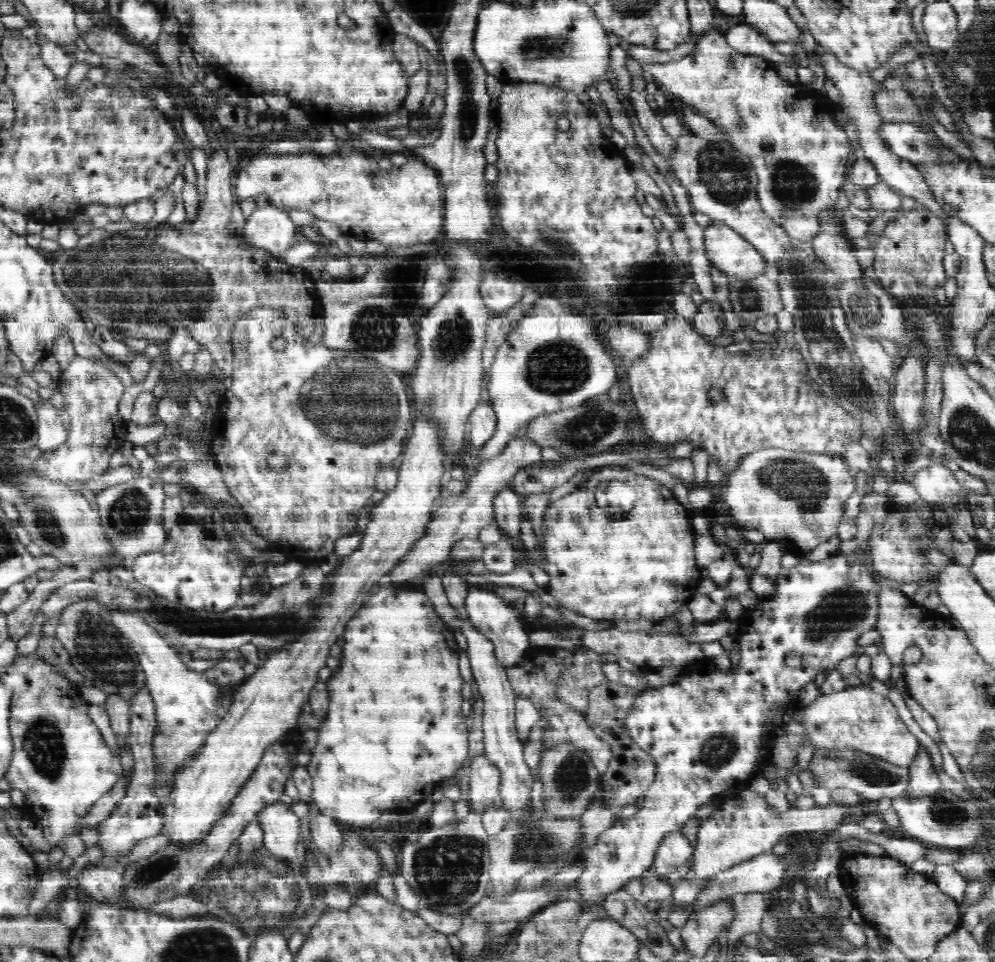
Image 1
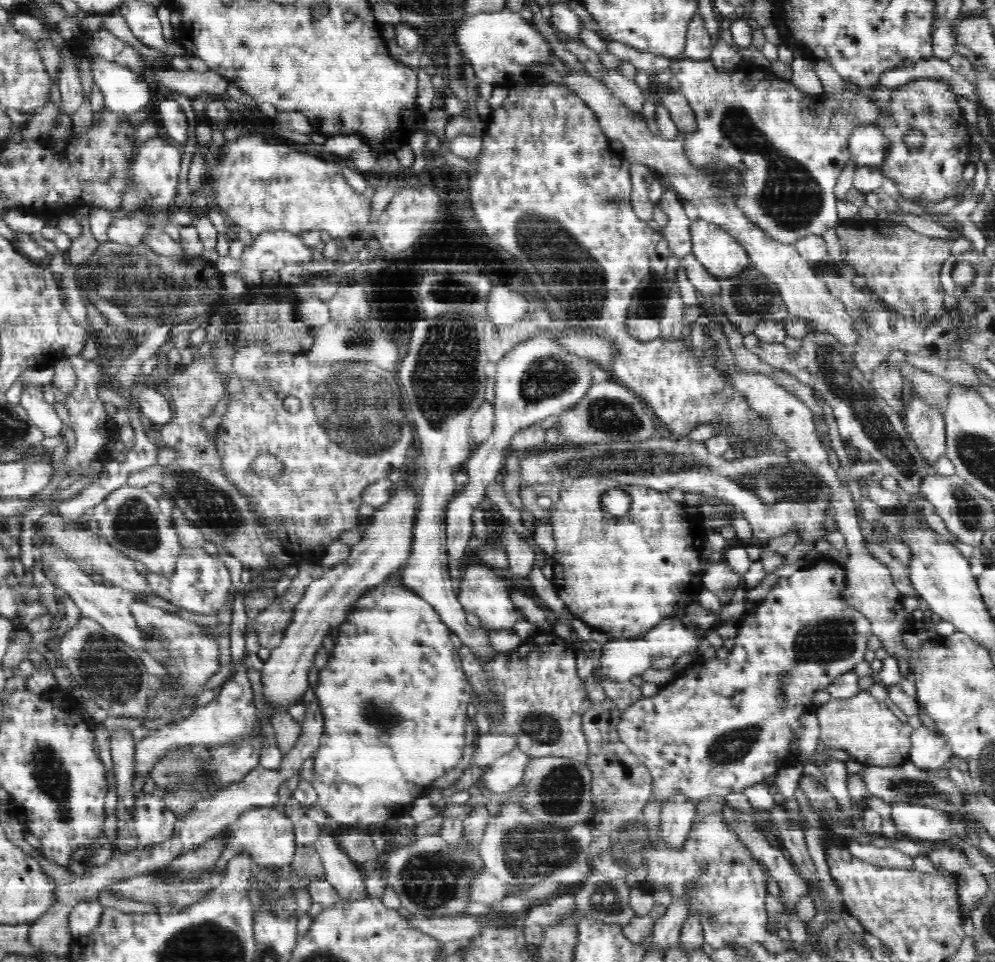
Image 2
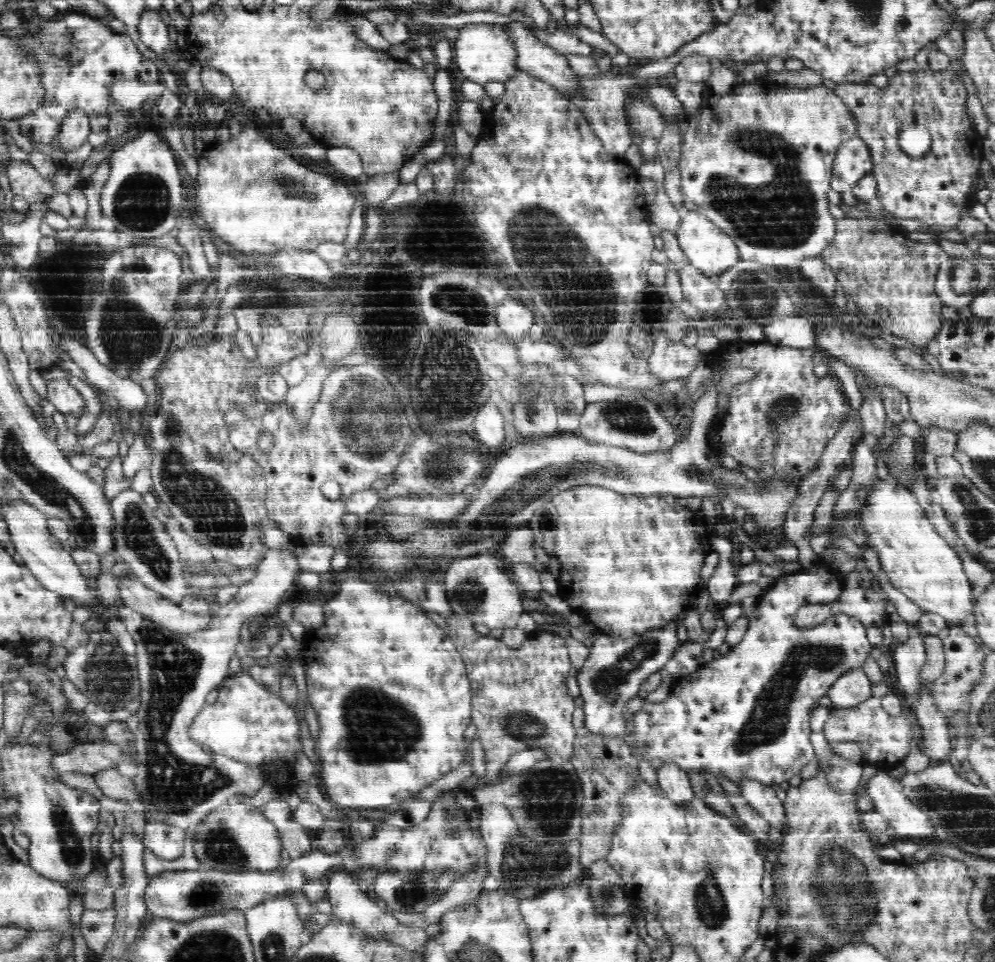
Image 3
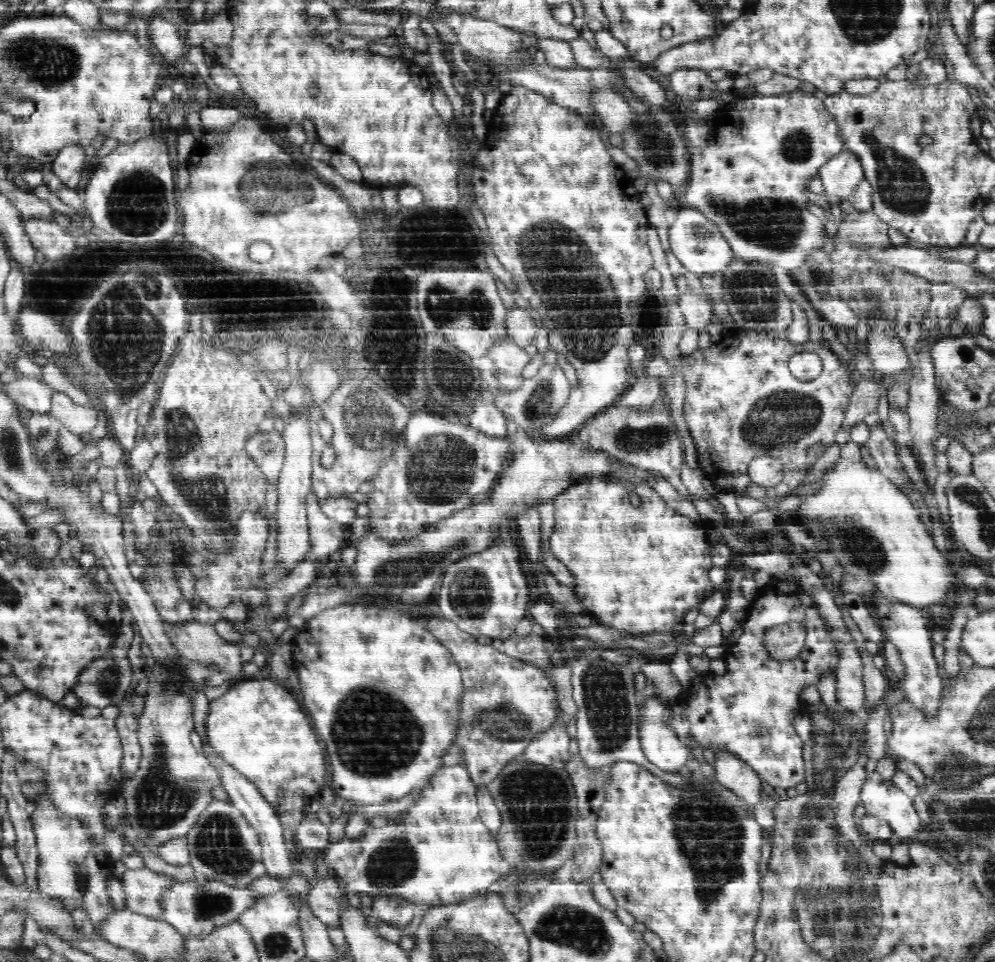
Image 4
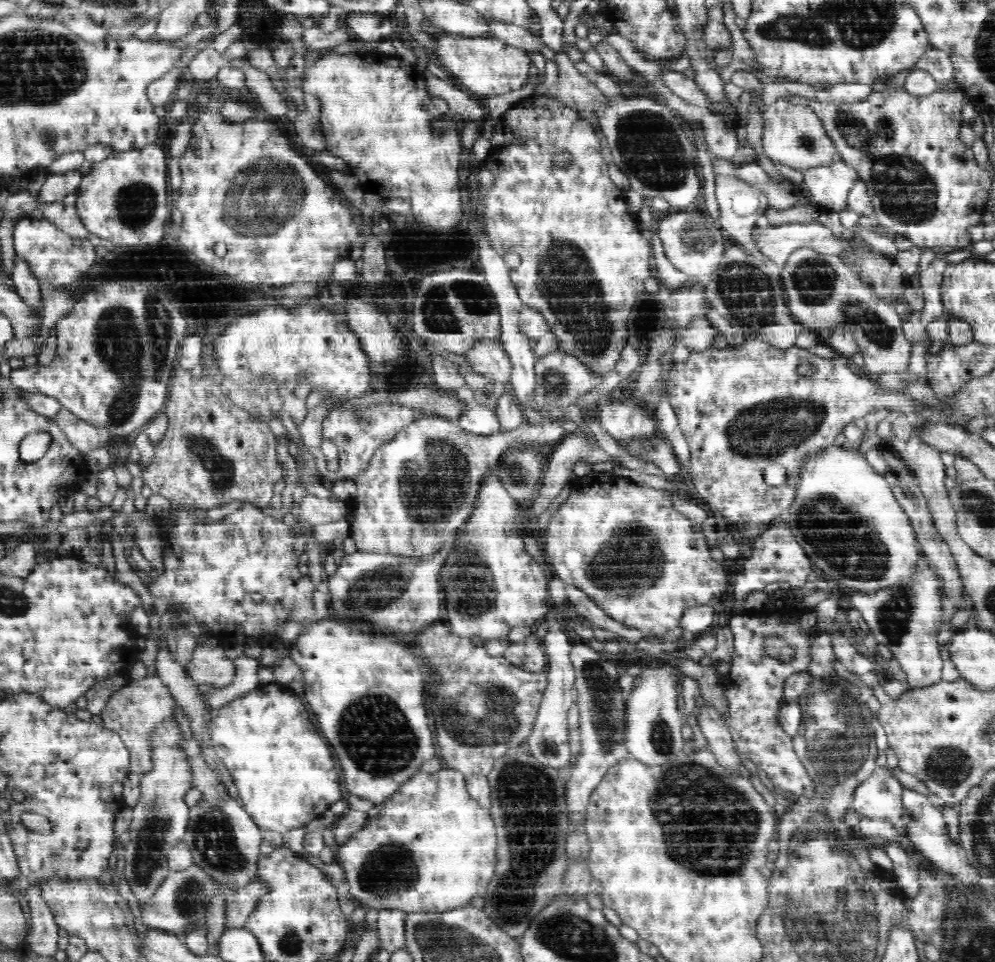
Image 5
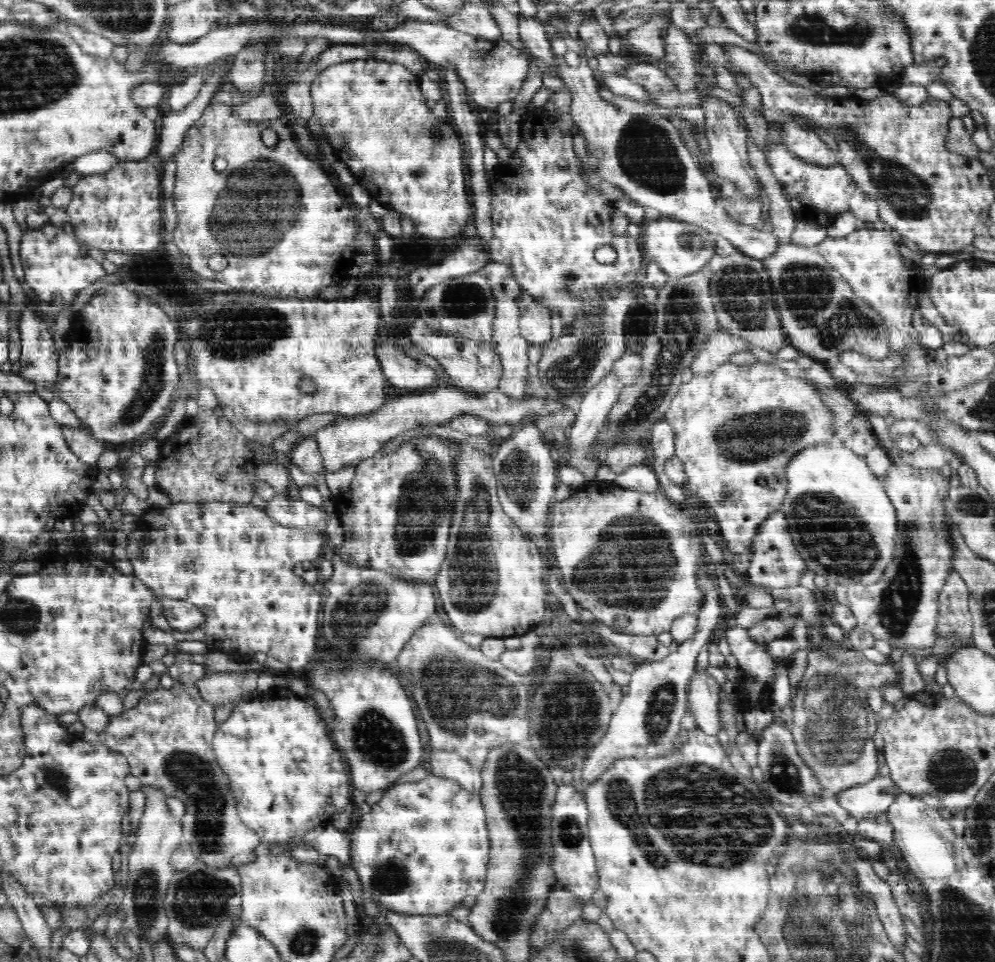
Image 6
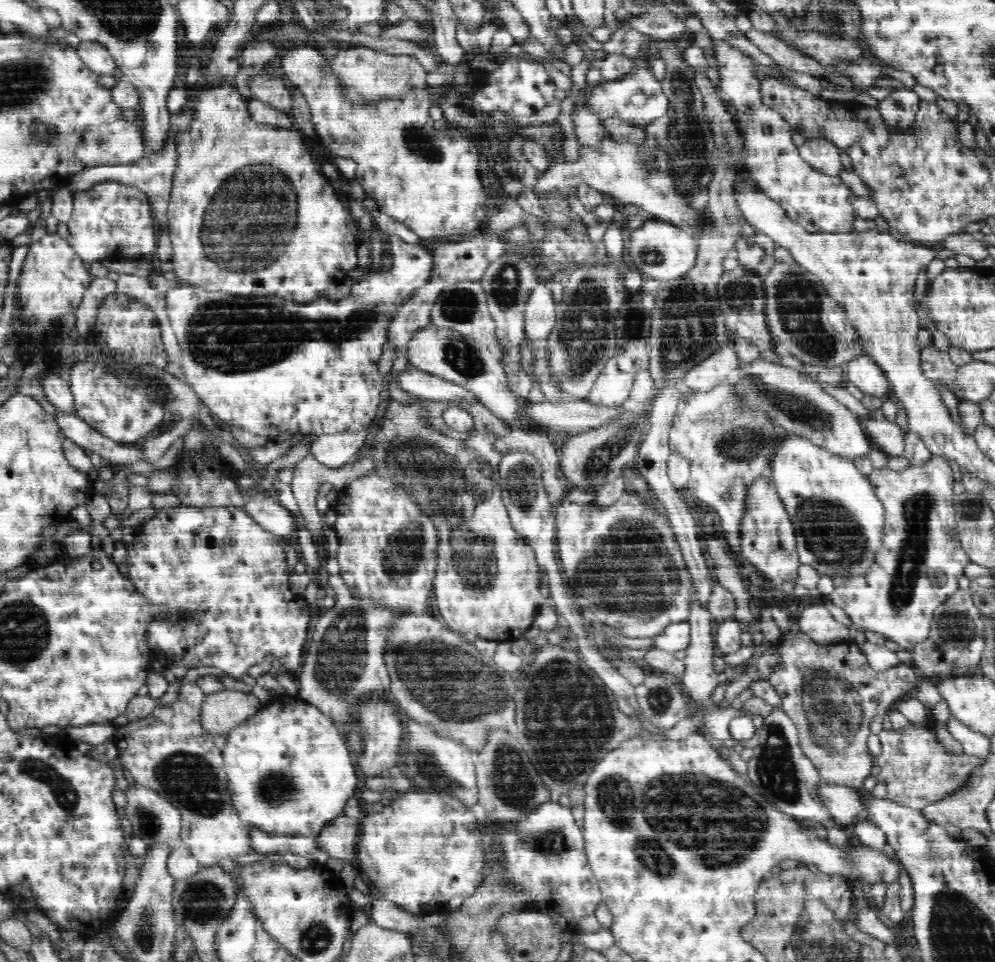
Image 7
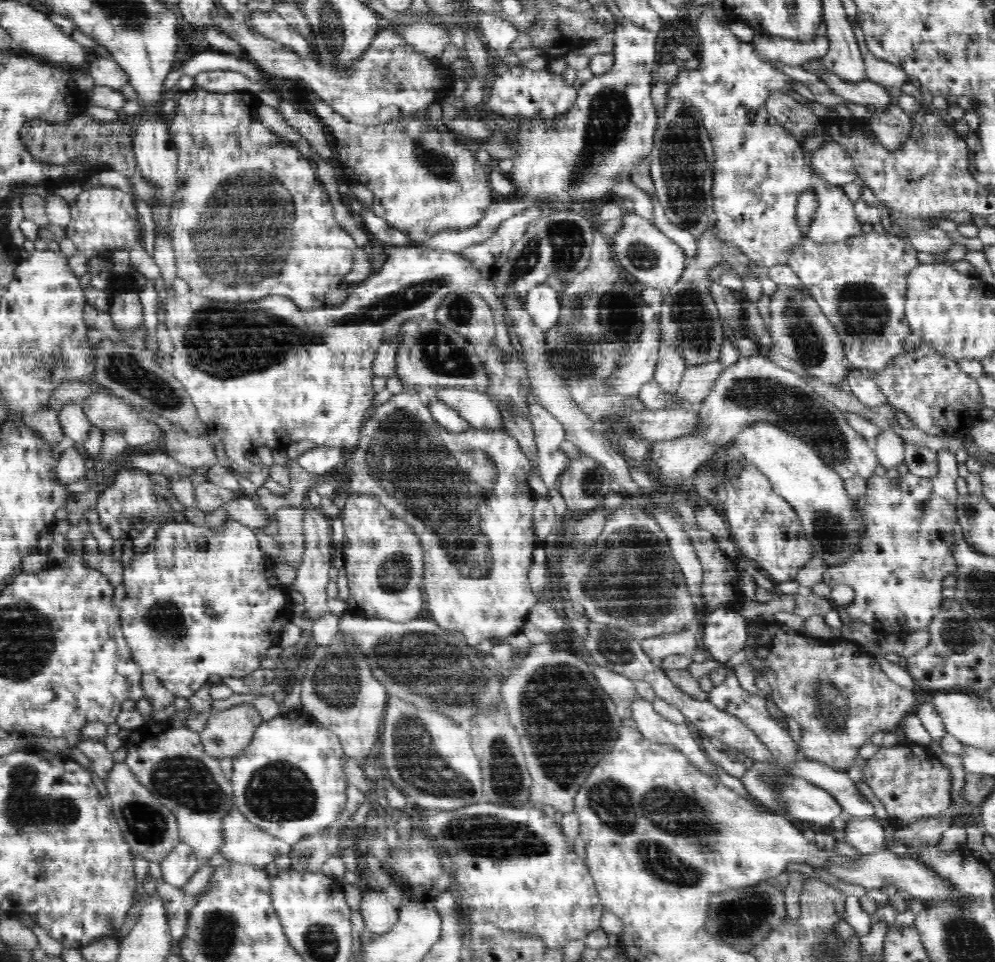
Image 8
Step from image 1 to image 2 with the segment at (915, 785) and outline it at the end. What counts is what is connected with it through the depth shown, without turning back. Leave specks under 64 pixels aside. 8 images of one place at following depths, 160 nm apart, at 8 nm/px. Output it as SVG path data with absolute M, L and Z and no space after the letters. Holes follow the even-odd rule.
M923 724L913 729L909 762L924 773L933 773L934 770L944 767L944 764L953 756L953 751L946 743L946 739L937 733L936 729Z

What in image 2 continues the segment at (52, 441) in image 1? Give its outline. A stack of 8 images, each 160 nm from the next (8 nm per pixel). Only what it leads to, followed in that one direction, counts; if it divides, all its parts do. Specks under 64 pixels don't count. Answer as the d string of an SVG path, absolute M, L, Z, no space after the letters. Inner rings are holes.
M25 384L19 403L30 420L44 433L44 436L58 436L62 432L62 420L58 409L46 402L41 387Z

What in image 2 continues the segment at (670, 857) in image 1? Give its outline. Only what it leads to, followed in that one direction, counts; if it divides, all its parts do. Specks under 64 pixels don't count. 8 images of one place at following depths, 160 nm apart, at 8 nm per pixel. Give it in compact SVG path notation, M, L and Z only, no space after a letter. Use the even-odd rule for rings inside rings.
M679 794L668 801L661 812L659 835L670 849L681 849L696 818L696 806Z

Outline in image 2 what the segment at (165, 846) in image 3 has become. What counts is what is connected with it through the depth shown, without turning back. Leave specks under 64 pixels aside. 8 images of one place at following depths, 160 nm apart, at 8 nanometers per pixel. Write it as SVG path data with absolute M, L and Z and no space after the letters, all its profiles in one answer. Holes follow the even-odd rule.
M140 793L133 813L134 831L141 847L154 846L172 838L177 816L166 807L158 793Z

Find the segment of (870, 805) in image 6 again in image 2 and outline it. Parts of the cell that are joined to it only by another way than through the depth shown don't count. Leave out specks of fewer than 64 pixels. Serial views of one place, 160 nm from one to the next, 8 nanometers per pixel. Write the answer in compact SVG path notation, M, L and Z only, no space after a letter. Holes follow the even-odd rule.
M908 802L890 803L891 820L897 830L916 840L948 840L949 812L938 811L932 807L909 804Z

